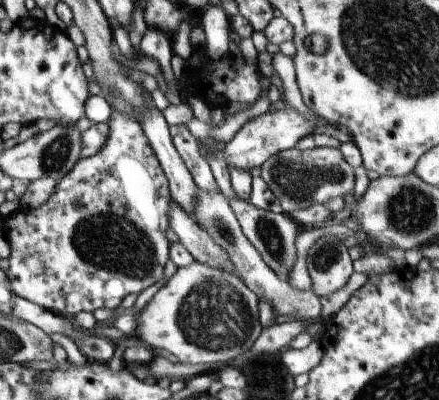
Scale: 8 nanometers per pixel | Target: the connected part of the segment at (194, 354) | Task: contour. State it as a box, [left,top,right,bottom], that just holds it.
[134,261,262,363]

